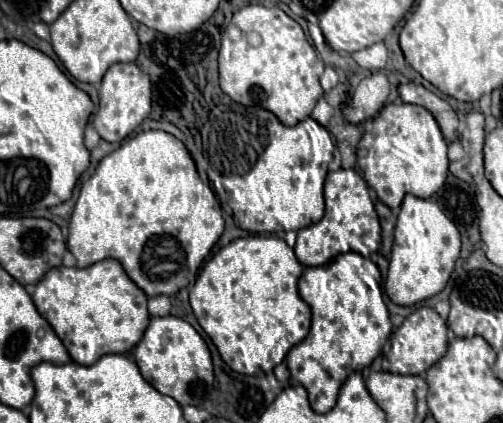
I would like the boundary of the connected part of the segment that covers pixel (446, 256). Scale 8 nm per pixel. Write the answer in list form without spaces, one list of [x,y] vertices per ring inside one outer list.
[[[407,194],[401,204],[395,226],[395,242],[389,258],[389,274],[385,282],[387,296],[401,306],[413,306],[435,294],[439,294],[459,258],[461,234],[457,226],[443,214],[443,210],[431,202]]]

